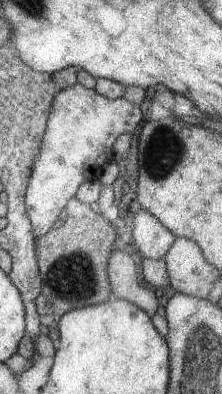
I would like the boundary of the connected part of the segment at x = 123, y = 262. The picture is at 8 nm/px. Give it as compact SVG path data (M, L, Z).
M113 249L108 258L107 272L112 292L117 299L136 304L150 317L157 312L155 290L143 280L137 257Z

